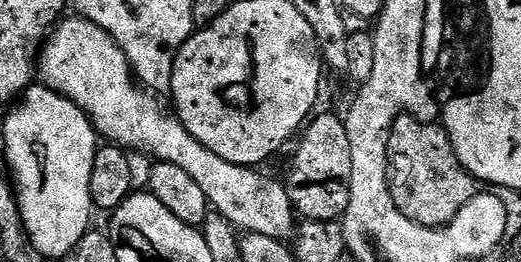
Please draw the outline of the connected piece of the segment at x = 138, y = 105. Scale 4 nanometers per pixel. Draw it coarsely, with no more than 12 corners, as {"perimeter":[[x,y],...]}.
{"perimeter":[[61,18],[38,79],[97,136],[178,165],[241,232],[297,230],[287,186],[222,161],[89,19]]}

